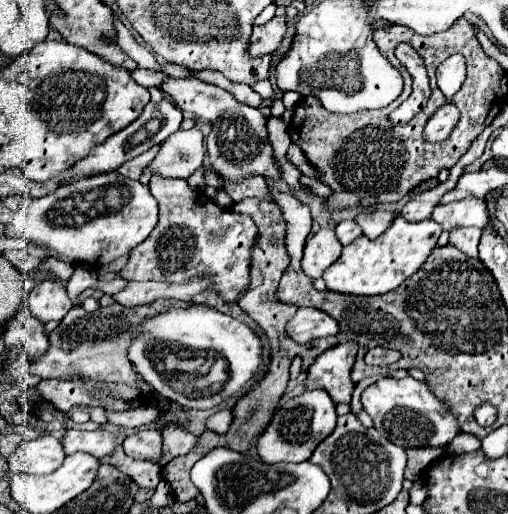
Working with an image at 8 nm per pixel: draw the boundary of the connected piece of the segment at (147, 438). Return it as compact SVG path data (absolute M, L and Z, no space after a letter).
M141 429L123 441L123 449L133 459L159 461L159 455L163 449L161 433L157 433L153 429Z

